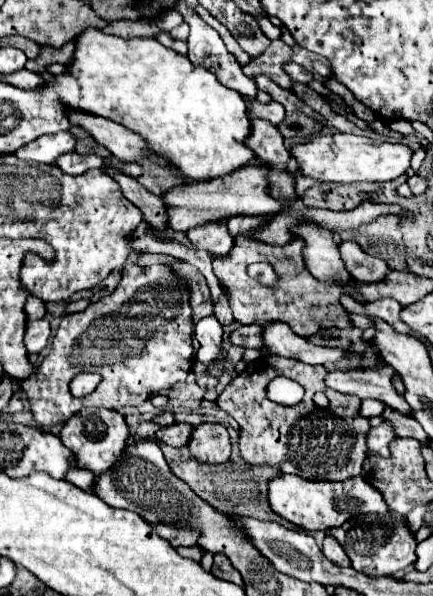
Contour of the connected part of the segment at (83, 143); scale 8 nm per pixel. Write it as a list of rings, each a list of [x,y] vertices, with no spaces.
[[[71,126],[69,132],[71,132],[71,134],[75,136],[75,140],[77,140],[77,146],[75,146],[77,154],[97,154],[97,156],[101,156],[101,158],[111,158],[111,152],[109,152],[107,148],[103,148],[101,144],[97,144],[85,130]]]

